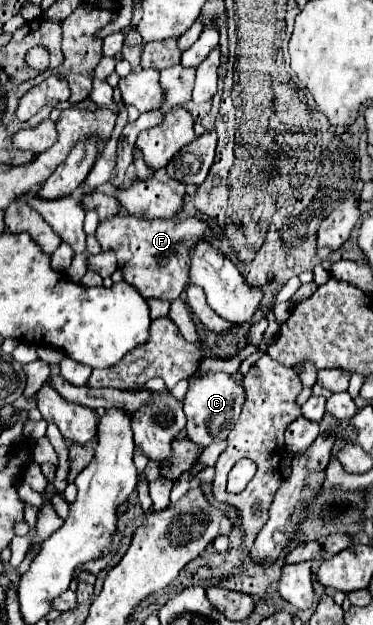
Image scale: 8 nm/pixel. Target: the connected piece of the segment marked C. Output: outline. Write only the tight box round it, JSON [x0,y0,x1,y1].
[184,371,246,447]

